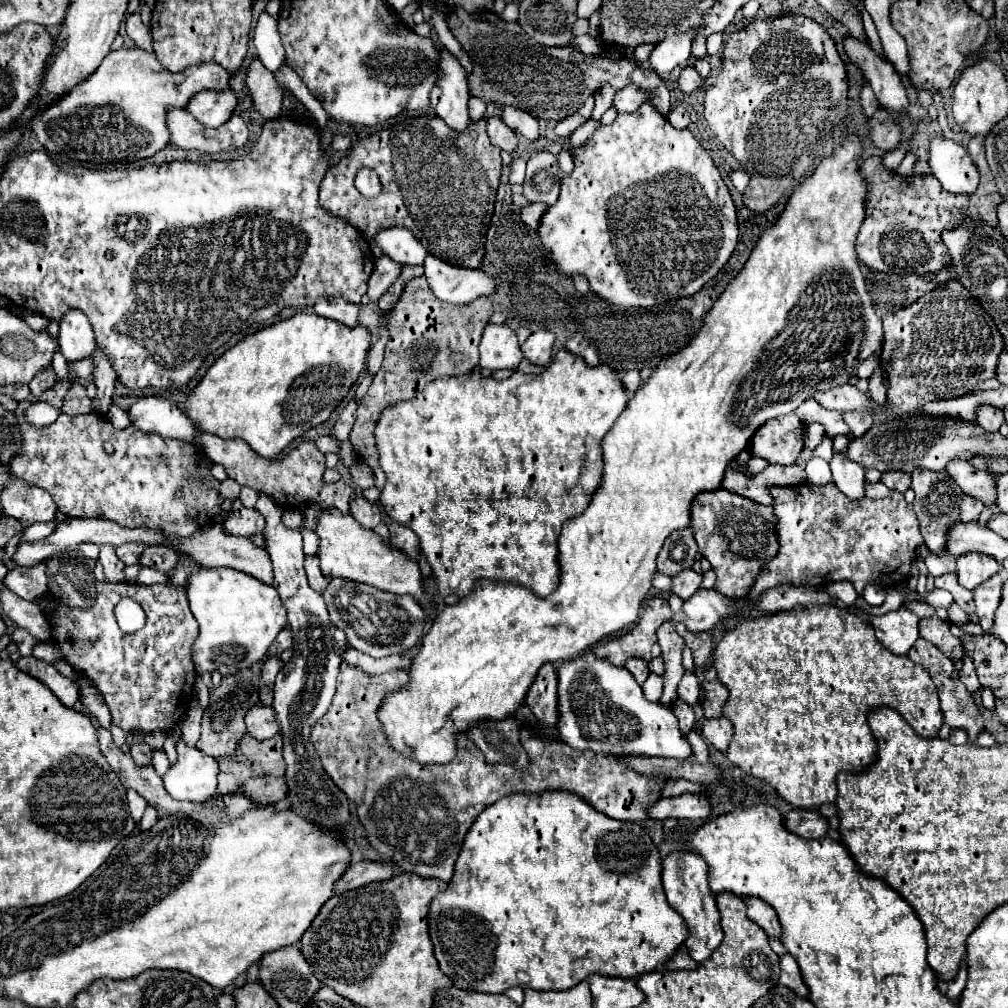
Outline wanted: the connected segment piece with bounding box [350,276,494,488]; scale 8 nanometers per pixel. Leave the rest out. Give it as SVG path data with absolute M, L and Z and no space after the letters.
M424 276L412 278L404 284L398 304L384 318L388 328L388 342L382 368L374 376L370 390L358 404L358 416L350 432L354 452L372 468L376 476L376 488L384 488L386 482L386 476L378 466L378 450L374 438L374 428L380 412L396 402L414 398L426 384L442 376L460 376L472 372L478 366L478 344L492 314L494 308L488 298L478 298L468 306L444 304L434 296Z

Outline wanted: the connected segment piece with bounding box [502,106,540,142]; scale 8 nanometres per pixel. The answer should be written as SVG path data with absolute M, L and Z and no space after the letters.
M504 106L502 110L502 120L514 130L518 132L520 136L524 136L528 142L534 142L540 138L540 132L538 132L538 120L532 118L528 112L520 112L512 106Z

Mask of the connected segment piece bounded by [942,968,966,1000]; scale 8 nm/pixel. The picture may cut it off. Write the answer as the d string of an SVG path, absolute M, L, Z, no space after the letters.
M966 968L960 970L960 974L956 976L956 980L944 982L944 984L942 984L942 992L944 992L950 1000L958 1000L960 992L964 990L964 982L966 982Z

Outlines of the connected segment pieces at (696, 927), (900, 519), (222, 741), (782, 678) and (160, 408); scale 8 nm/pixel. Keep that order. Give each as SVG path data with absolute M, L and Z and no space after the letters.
M670 852L664 862L662 862L662 882L664 882L664 892L668 898L668 904L684 918L688 926L688 938L686 938L686 948L688 954L700 964L710 958L710 954L722 944L724 932L720 928L720 914L716 908L714 894L710 892L708 886L708 866L702 856L694 852Z
M876 482L876 484L866 484L868 492L864 496L864 500L848 500L834 484L828 484L828 486L812 486L812 484L798 484L798 486L786 486L786 488L770 488L770 494L772 494L772 508L776 512L776 530L778 530L778 540L780 540L780 548L778 548L778 554L770 560L770 564L766 564L766 568L762 572L770 572L770 574L782 574L782 578L786 582L782 584L806 584L810 582L810 578L818 576L826 582L838 582L838 580L848 580L854 584L858 596L862 596L864 592L864 586L866 584L882 584L882 586L892 586L892 584L902 583L910 578L910 564L916 560L916 548L922 544L922 534L918 530L918 518L912 510L910 504L906 504L904 500L904 494L896 492L896 490L890 490L886 488L882 482Z
M258 664L250 670L242 670L242 672L236 672L232 676L224 676L222 684L210 690L210 704L204 710L204 716L202 716L202 736L196 744L198 750L202 750L202 752L206 752L208 756L214 756L214 758L224 758L224 756L234 754L236 744L246 734L244 714L248 712L250 706L258 704L256 674L258 674Z
M816 605L817 608L806 608L799 606L788 612L778 612L778 614L764 614L758 618L748 618L736 624L736 628L726 630L724 636L720 638L720 642L714 648L714 668L718 672L718 678L722 684L728 686L730 696L722 708L722 714L732 722L734 726L734 736L732 742L726 750L726 756L730 758L732 764L736 764L738 768L742 768L744 772L766 780L770 786L774 786L778 790L778 794L798 806L798 808L814 808L820 806L824 802L834 802L836 800L836 776L838 772L858 772L864 766L872 764L876 758L876 740L870 732L866 714L872 708L878 706L892 706L894 710L898 710L902 714L902 718L906 718L906 722L924 738L936 738L938 730L942 726L942 712L940 712L940 700L936 696L936 688L934 682L930 678L930 674L920 668L920 664L914 664L908 656L894 656L888 648L884 648L876 636L874 636L874 628L872 624L868 624L864 618L856 616L852 610L838 610L838 608L823 608L825 605Z
M136 398L128 410L128 416L142 432L182 440L186 444L196 440L196 426L188 420L188 416L176 404L164 402L162 398Z

